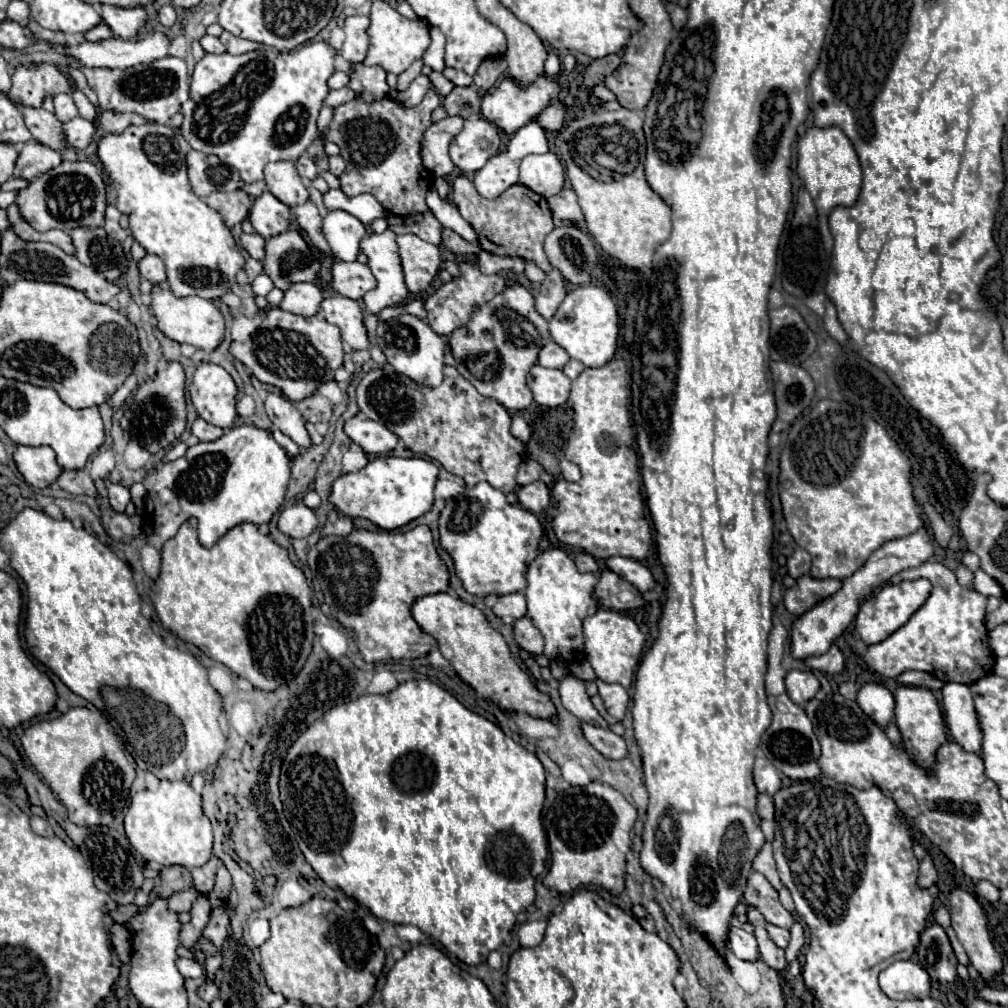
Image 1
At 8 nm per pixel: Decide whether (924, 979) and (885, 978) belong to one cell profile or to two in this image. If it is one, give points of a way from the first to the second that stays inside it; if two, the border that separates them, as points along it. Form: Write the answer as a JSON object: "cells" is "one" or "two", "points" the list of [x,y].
{"cells":"one","points":[[904,974]]}

